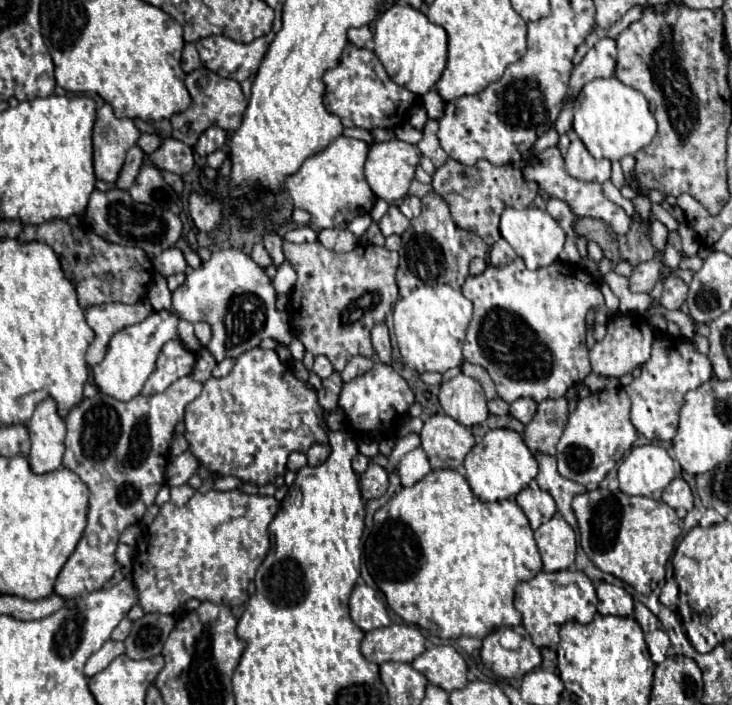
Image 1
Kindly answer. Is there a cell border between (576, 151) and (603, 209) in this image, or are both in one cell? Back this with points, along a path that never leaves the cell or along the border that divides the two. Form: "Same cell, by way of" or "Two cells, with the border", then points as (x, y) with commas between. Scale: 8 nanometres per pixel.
Two cells, with the border (563, 157), (563, 164), (565, 166), (566, 173), (568, 173), (570, 177), (574, 177), (574, 179), (579, 179), (580, 181), (596, 182), (603, 184)

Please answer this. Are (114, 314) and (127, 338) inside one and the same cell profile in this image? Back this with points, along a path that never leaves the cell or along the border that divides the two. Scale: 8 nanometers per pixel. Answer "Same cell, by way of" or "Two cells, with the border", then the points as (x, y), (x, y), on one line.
Two cells, with the border (91, 369), (104, 360), (108, 352), (108, 345), (118, 331), (142, 323), (148, 315), (155, 311)

